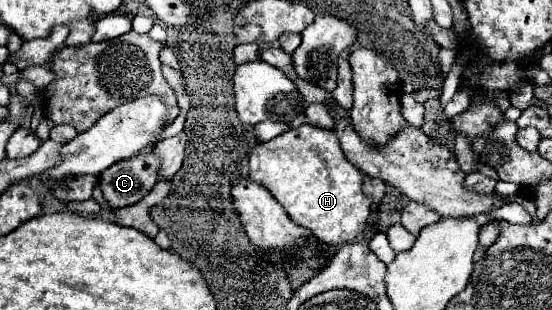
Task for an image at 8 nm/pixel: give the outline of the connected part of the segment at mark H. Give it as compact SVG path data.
M303 123L267 143L255 145L249 157L249 179L265 185L287 215L323 243L353 241L371 215L373 201L363 193L365 175L347 161L331 129Z

